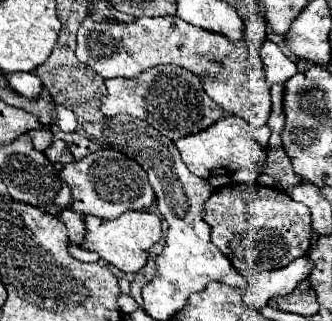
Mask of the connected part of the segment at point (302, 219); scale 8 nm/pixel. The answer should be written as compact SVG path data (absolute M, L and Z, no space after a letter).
M229 184L217 188L203 204L203 220L211 226L211 242L239 272L283 268L291 260L307 256L311 246L309 208L291 200L285 192L261 184Z

